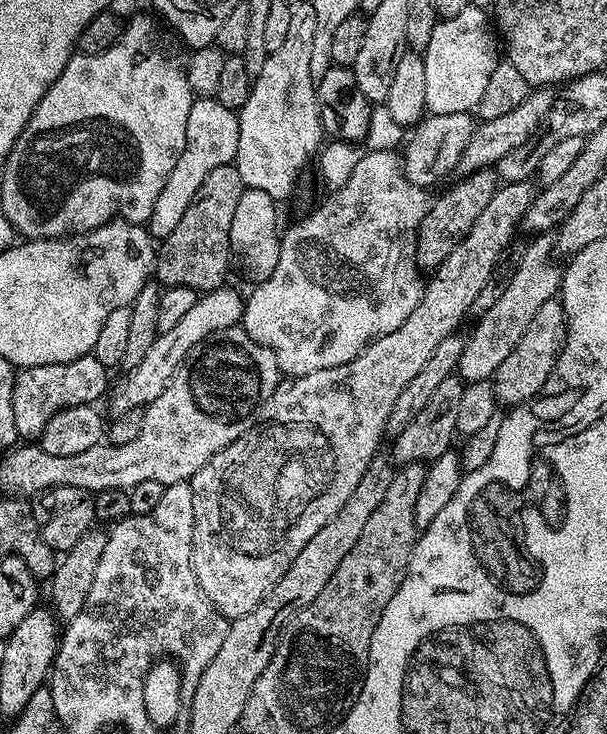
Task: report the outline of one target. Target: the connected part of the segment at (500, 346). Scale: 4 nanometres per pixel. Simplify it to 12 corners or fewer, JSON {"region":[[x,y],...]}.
{"region":[[553,237],[515,261],[467,333],[458,375],[491,380],[542,302],[559,293]]}

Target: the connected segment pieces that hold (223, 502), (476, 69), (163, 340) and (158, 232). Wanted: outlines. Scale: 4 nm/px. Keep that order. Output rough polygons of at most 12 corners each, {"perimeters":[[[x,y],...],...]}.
{"perimeters":[[[501,183],[414,314],[281,379],[190,483],[194,574],[250,614],[342,510],[537,189]],[[489,13],[437,19],[426,109],[475,110],[502,59]],[[203,293],[111,389],[109,417],[144,408],[189,352],[241,323],[245,297]],[[196,98],[186,150],[146,222],[153,241],[182,222],[217,166],[233,163],[240,117]]]}

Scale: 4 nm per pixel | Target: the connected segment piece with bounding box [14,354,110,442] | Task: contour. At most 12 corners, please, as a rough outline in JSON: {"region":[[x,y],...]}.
{"region":[[91,354],[19,369],[17,437],[35,441],[58,410],[95,405],[109,369]]}

